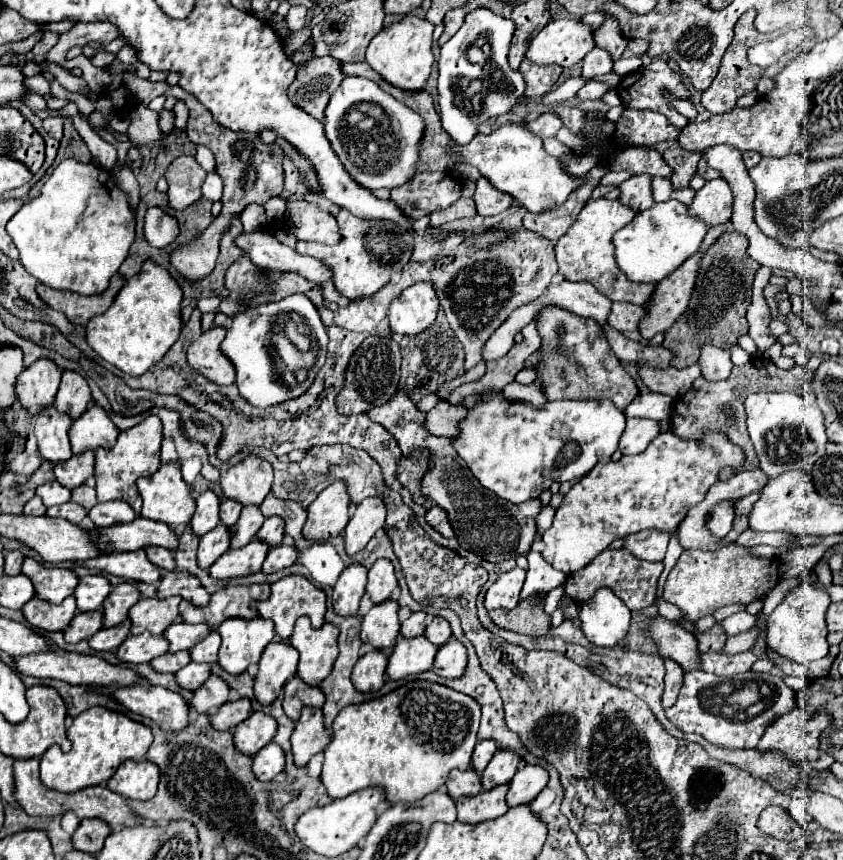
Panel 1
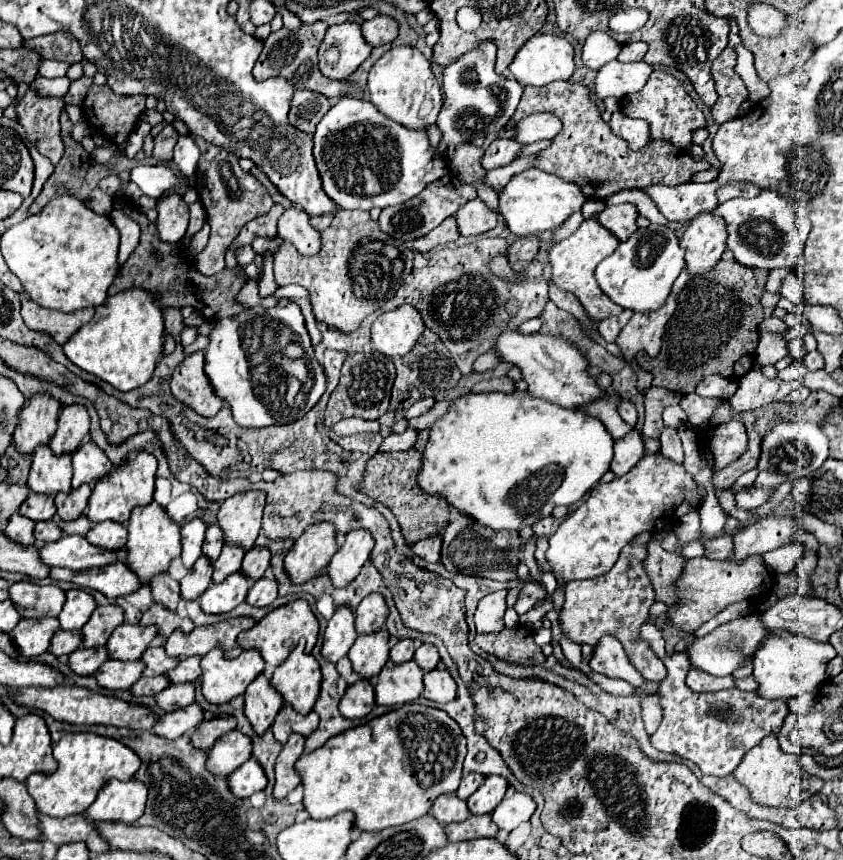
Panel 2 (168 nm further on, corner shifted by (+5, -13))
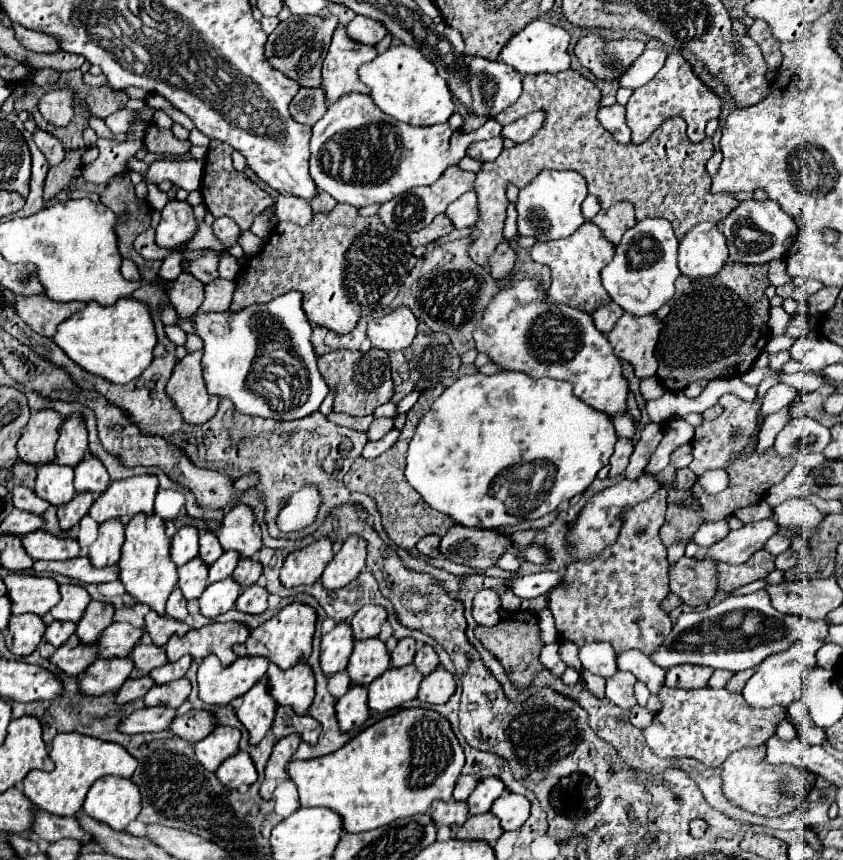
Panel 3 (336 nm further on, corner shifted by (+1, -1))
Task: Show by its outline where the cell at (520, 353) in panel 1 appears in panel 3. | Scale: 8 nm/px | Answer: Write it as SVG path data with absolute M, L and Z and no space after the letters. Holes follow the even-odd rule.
M585 222L579 230L575 230L569 238L563 240L549 240L549 242L537 242L531 248L531 258L539 264L545 264L551 268L551 286L549 286L549 298L553 302L569 304L573 308L581 308L585 312L597 310L599 304L609 302L609 294L603 290L601 284L601 268L613 258L615 246L607 242L607 238L593 226L591 222Z

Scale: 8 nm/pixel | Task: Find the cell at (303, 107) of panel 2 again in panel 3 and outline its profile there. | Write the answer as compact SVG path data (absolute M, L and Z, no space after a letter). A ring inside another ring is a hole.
M301 88L289 104L291 118L305 126L313 126L325 110L325 92L321 88Z

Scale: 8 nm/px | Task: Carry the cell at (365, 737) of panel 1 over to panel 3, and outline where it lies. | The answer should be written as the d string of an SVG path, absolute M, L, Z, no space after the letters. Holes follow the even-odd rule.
M425 708L399 710L363 730L341 750L321 756L315 760L293 760L289 762L289 780L295 782L299 790L299 804L303 808L323 806L341 816L343 830L349 834L359 834L385 826L397 818L409 818L415 814L425 814L433 800L451 800L455 782L461 774L465 756L449 726L447 718Z

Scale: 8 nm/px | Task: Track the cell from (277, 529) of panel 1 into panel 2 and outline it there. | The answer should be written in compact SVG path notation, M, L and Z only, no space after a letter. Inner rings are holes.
M253 546L245 558L243 558L243 566L241 566L241 572L253 580L261 578L269 566L269 560L271 560L271 550L269 548L259 548L259 546Z

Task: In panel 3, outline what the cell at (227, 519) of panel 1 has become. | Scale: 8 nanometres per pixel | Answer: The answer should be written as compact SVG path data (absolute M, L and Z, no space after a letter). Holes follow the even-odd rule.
M203 532L199 536L199 558L211 566L213 562L217 562L217 558L223 554L221 550L221 544L217 540L217 536L213 532Z

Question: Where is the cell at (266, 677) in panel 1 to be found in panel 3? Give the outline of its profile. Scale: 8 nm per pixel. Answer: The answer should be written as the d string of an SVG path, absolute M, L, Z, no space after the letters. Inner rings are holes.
M263 682L253 686L243 696L243 702L237 710L237 718L247 728L251 746L257 746L261 742L261 738L265 736L265 732L271 728L275 710L277 710L277 704L273 702L273 698Z

